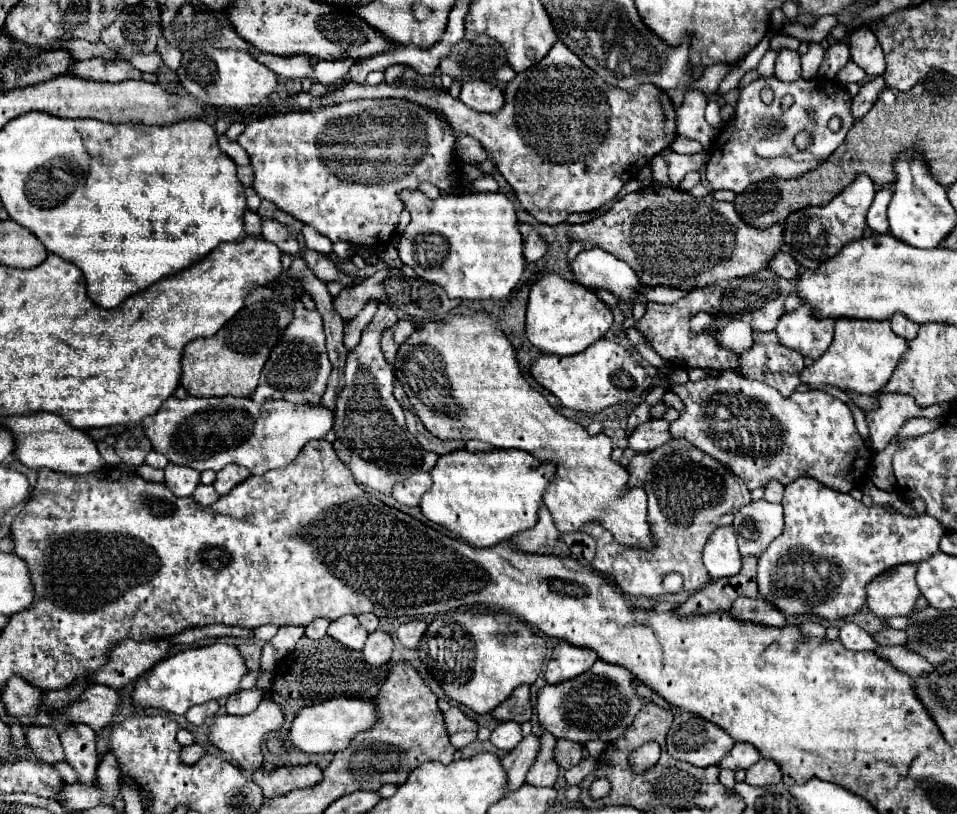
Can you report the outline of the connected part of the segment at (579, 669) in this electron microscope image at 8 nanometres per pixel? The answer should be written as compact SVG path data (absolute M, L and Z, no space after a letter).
M560 642L554 648L552 658L546 666L546 674L544 674L546 682L558 684L558 682L572 680L572 678L580 676L582 672L586 672L596 660L598 660L598 654L594 650L578 648L568 642Z

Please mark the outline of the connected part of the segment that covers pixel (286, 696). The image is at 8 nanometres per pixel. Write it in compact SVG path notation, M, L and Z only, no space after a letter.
M302 636L296 644L296 650L278 662L270 686L272 700L280 704L286 716L280 730L288 732L300 708L306 708L316 702L324 702L328 698L338 698L338 696L376 698L386 680L386 674L388 674L388 666L380 666L380 668L370 666L364 660L362 652L344 648L340 642L332 640L330 636L324 636L322 640L310 640Z

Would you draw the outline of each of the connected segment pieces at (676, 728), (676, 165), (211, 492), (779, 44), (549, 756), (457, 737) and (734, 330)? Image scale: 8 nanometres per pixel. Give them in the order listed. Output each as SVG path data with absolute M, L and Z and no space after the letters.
M676 714L666 740L666 750L672 758L692 766L712 766L734 746L732 736L720 726L690 714Z
M666 148L666 164L668 164L668 176L674 186L678 186L688 172L696 172L702 168L706 162L704 154L694 154L694 156L682 156Z
M200 484L200 486L196 488L196 492L192 494L192 498L194 498L196 502L200 502L200 504L214 504L214 502L220 498L220 494L214 490L214 486L204 486L204 484Z
M776 34L772 36L772 50L778 50L778 48L790 48L790 50L796 50L798 48L798 40L792 38L792 36L784 36L784 34Z
M542 732L540 736L540 752L534 760L532 768L526 774L526 784L532 786L552 786L558 776L558 764L554 760L554 742L556 738L550 732Z
M458 732L458 734L452 734L450 736L450 742L452 742L452 746L454 748L464 748L464 746L468 746L470 742L474 742L476 740L476 732Z
M732 320L732 324L724 326L718 338L720 344L732 352L746 352L752 346L752 330L740 320Z

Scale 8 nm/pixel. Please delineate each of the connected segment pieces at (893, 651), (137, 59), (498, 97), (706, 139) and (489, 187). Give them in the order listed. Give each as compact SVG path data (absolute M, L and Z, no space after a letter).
M880 646L874 650L876 656L880 656L882 660L890 662L896 670L916 678L918 674L924 674L924 672L932 672L934 666L928 664L922 656L906 650L904 646Z
M158 52L152 54L138 54L130 60L140 72L158 72L158 68L162 66L162 58Z
M478 80L462 84L460 100L476 112L498 112L504 106L502 90L488 82L478 82Z
M690 90L682 108L676 110L676 134L688 140L698 140L704 148L710 148L716 140L716 130L704 120L706 96L698 90Z
M490 174L474 180L472 186L474 186L474 192L498 192L498 184Z

